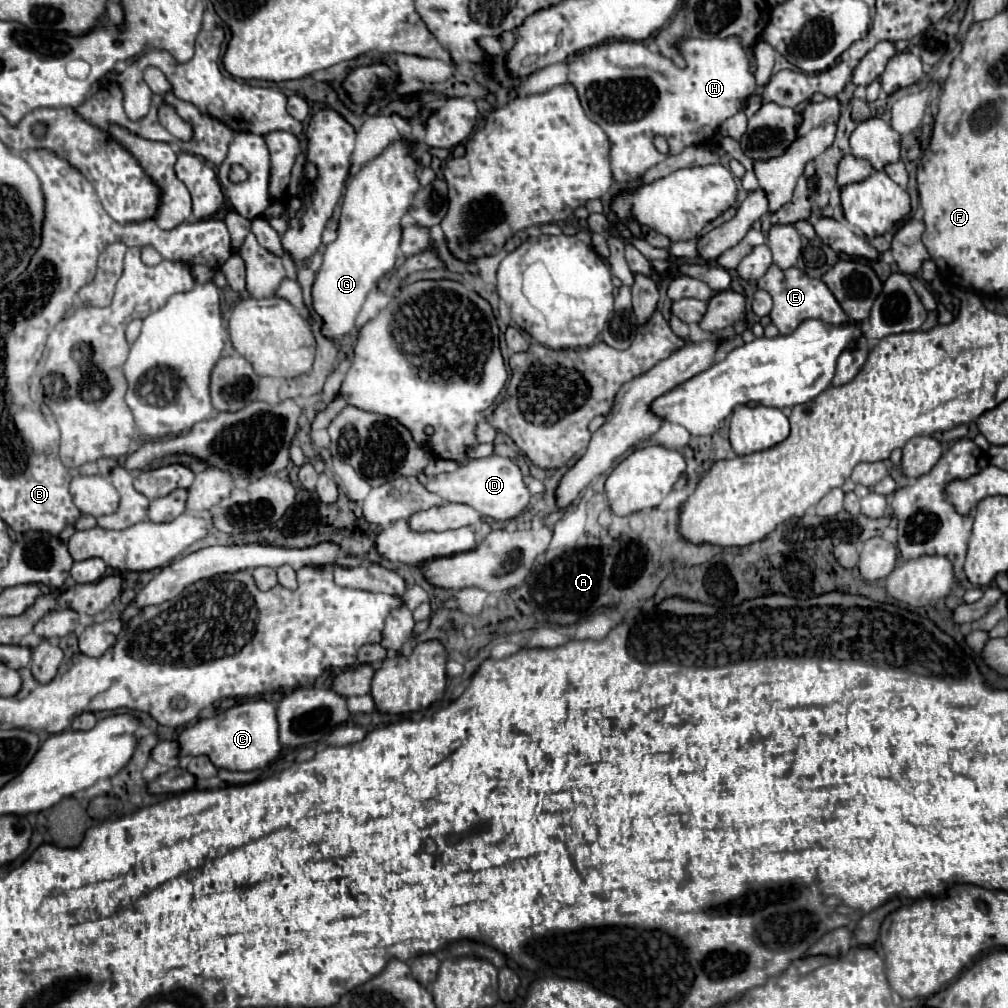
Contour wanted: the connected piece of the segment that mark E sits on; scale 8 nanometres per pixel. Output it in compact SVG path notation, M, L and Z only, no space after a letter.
M775 264L767 270L767 274L757 282L757 286L765 292L771 294L773 298L773 310L771 310L771 322L777 326L779 334L791 334L799 322L807 320L807 318L815 318L815 320L823 320L829 324L841 324L847 322L847 314L841 310L841 306L837 304L837 300L833 298L831 290L821 282L821 280L813 280L809 276L805 276L805 272L801 272L799 268L789 268L789 270L779 270Z

